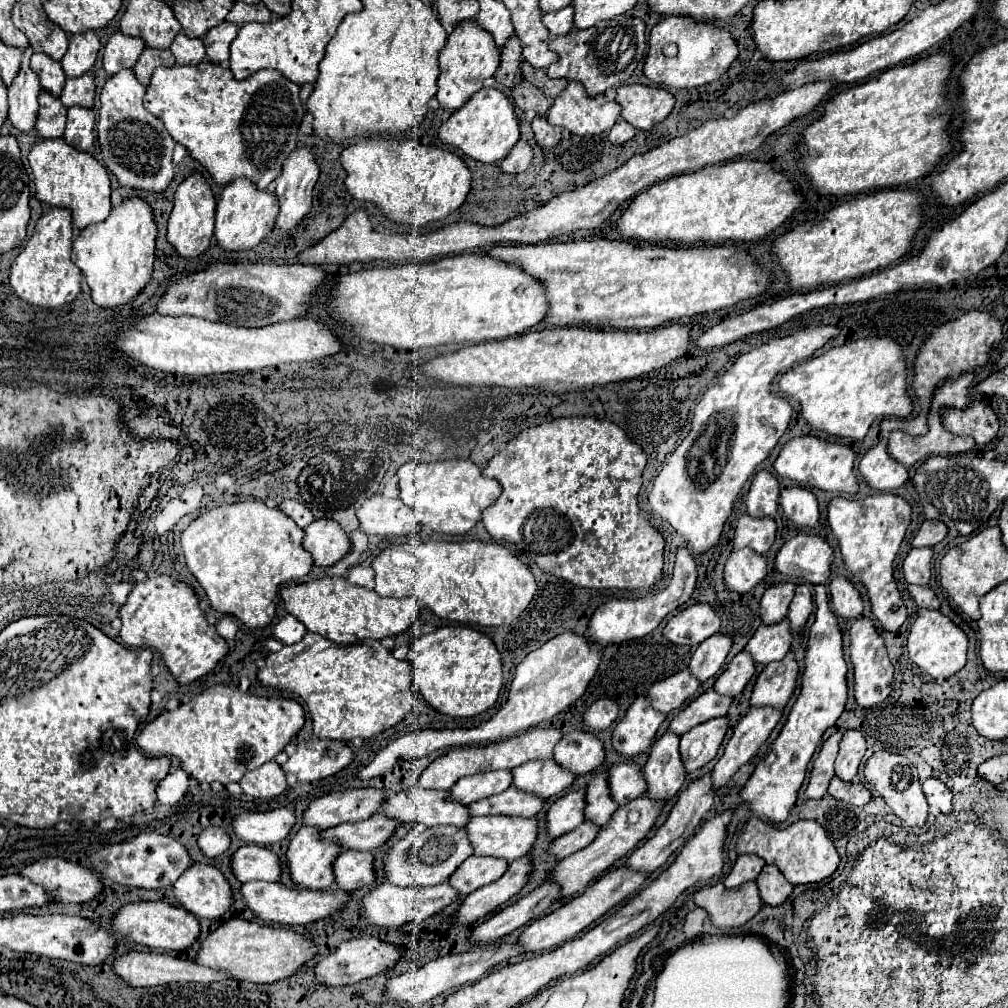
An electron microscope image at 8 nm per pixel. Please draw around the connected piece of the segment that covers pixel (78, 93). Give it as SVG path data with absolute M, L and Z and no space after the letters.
M85 72L83 76L77 78L67 78L65 88L61 92L61 102L71 108L71 106L85 106L91 108L95 100L95 76L93 72Z

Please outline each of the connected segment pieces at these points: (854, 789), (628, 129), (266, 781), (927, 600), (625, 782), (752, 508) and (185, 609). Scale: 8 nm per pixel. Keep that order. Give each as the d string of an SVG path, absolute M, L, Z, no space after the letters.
M833 776L831 784L829 784L829 794L837 800L843 800L847 804L853 804L853 806L865 806L869 800L871 800L871 794L869 790L859 784L859 782L845 782L837 776Z
M619 118L619 122L609 130L607 138L611 144L623 144L623 142L631 140L633 136L635 136L635 128L629 122L625 122L623 118Z
M271 760L255 770L245 772L239 786L249 796L275 798L283 794L283 790L287 788L287 782L285 782L285 772L281 770L281 766L275 760Z
M909 586L909 594L919 608L939 608L939 600L929 586Z
M623 762L609 768L609 792L611 798L625 806L631 800L639 798L645 792L645 780L643 772L635 762Z
M761 470L755 474L749 494L747 494L747 514L753 518L773 518L779 504L779 480L767 472Z
M155 574L145 582L137 582L121 606L119 618L123 622L119 632L123 642L131 648L153 648L161 652L165 666L179 684L189 684L211 672L227 654L227 642L207 622L193 590L173 576Z

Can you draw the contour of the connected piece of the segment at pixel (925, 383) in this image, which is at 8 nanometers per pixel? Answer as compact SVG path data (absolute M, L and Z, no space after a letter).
M971 310L965 312L961 318L949 320L941 326L937 326L929 338L921 344L915 362L913 362L913 392L917 396L919 402L919 414L913 418L903 418L897 420L893 428L899 428L911 436L921 436L927 432L927 412L929 412L929 404L931 404L931 392L937 386L937 382L949 378L949 376L957 376L963 370L969 368L977 368L977 366L985 366L989 362L989 354L991 348L1001 342L1003 332L1001 332L1001 322L997 318L993 318L989 312L979 312L979 310Z

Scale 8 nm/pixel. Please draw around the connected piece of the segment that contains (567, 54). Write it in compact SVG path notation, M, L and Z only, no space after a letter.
M621 14L619 18L603 20L599 22L599 26L593 26L589 30L573 28L565 36L555 36L551 40L551 50L557 52L559 58L547 68L547 74L551 78L579 80L587 88L589 96L597 96L611 86L627 82L645 56L645 48L645 22L633 14Z

